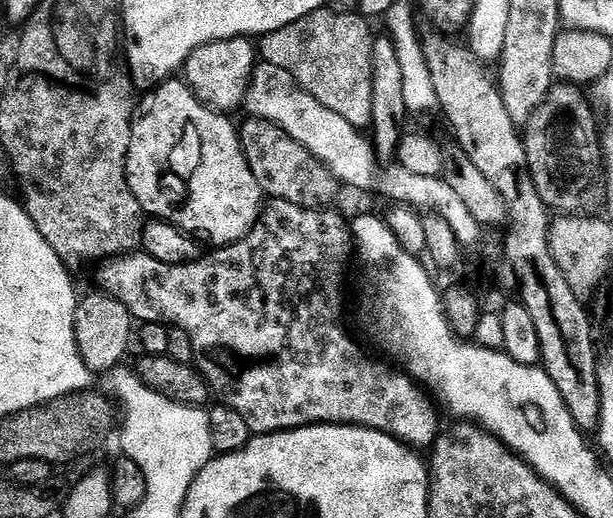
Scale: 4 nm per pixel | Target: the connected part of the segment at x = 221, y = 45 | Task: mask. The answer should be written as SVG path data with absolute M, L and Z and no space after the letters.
M249 38L216 39L212 43L200 45L186 58L184 79L192 88L198 102L206 104L215 112L241 108L246 101L246 90L250 88L250 79L259 62L260 55Z

